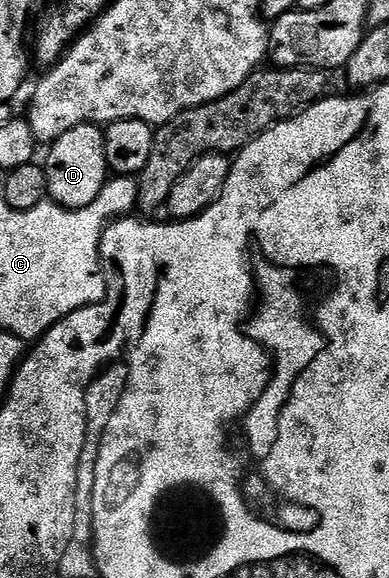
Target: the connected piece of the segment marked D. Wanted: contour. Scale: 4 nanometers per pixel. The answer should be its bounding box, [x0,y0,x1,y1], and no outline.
[42,123,110,211]

